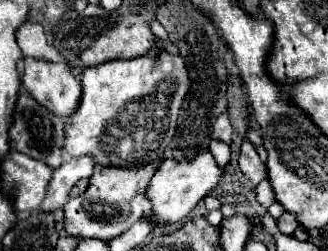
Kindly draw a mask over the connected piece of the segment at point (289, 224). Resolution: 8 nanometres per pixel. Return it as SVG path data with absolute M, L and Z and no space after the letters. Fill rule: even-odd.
M284 212L284 214L280 216L280 220L278 220L278 228L280 228L280 232L284 232L284 234L294 234L294 230L298 228L298 222L296 222L296 218L294 218L290 212Z

